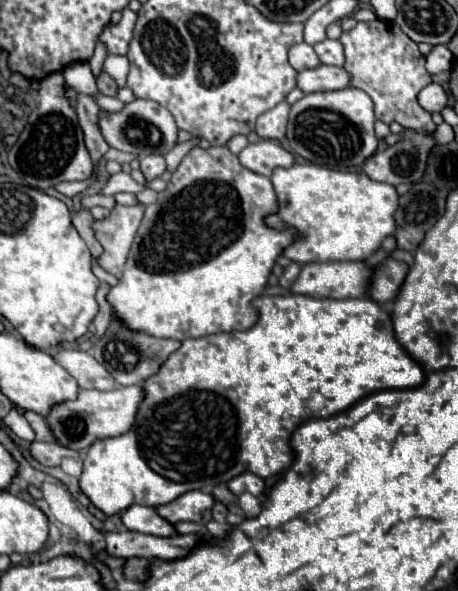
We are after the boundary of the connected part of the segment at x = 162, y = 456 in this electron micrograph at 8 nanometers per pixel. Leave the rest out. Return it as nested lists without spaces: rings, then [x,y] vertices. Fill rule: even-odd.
[[[260,295],[252,301],[252,307],[258,311],[258,321],[254,327],[250,327],[246,331],[206,335],[200,339],[184,339],[180,349],[176,349],[162,363],[160,371],[142,383],[144,399],[138,407],[136,421],[134,421],[132,429],[124,435],[118,435],[118,437],[96,439],[90,445],[90,449],[84,457],[84,473],[80,477],[80,489],[100,511],[104,511],[106,515],[118,515],[118,513],[122,513],[122,509],[126,509],[132,503],[150,505],[150,507],[166,505],[166,503],[174,501],[176,497],[180,497],[182,493],[188,493],[194,489],[208,491],[208,487],[214,487],[218,483],[226,483],[244,471],[252,471],[254,475],[264,477],[264,479],[278,475],[290,467],[290,461],[294,457],[294,453],[290,449],[290,437],[300,423],[304,423],[312,417],[320,419],[320,417],[338,415],[370,393],[376,393],[382,389],[410,389],[410,387],[418,387],[424,381],[422,367],[406,351],[402,351],[400,343],[396,341],[390,315],[384,313],[378,307],[378,303],[368,297],[366,299],[316,299],[316,297],[304,297],[304,295],[276,295],[276,297]]]

